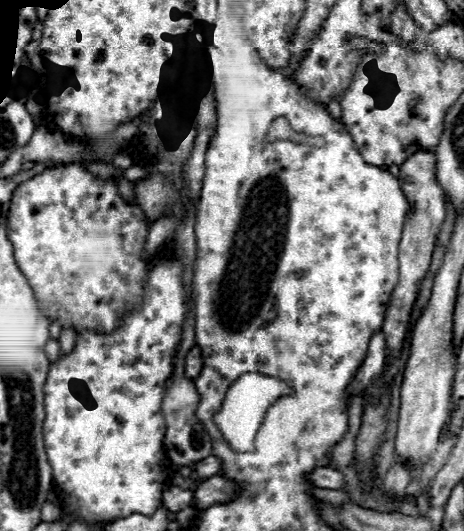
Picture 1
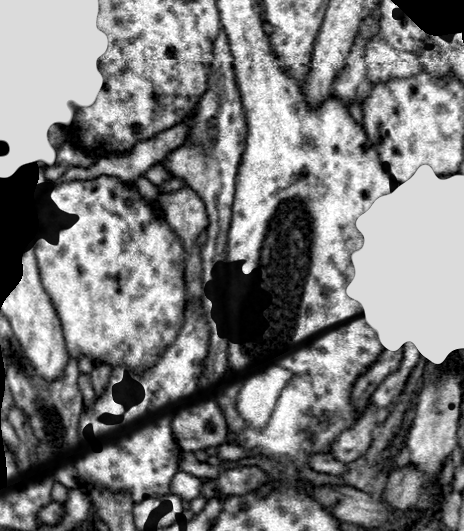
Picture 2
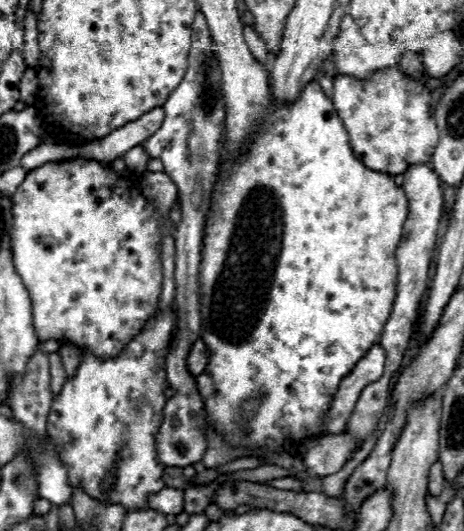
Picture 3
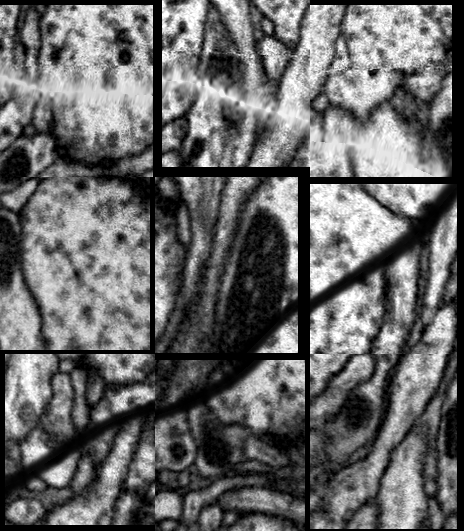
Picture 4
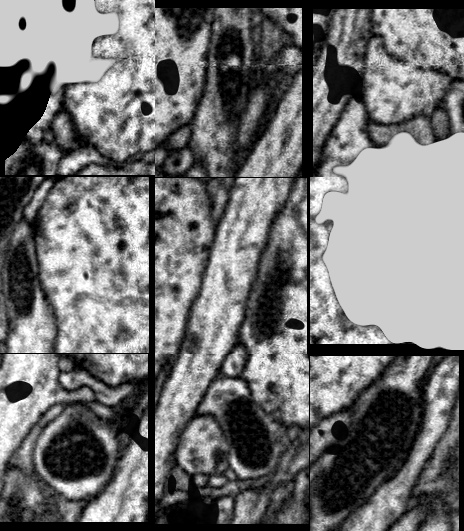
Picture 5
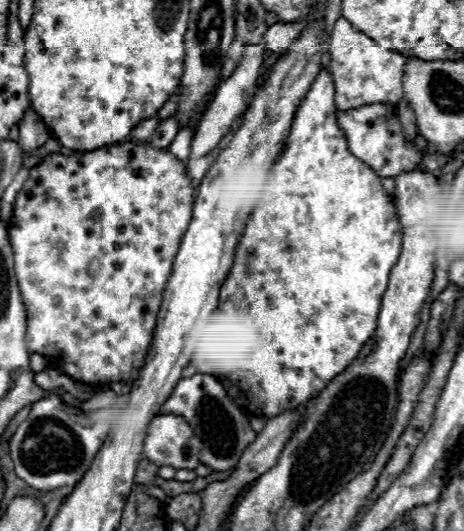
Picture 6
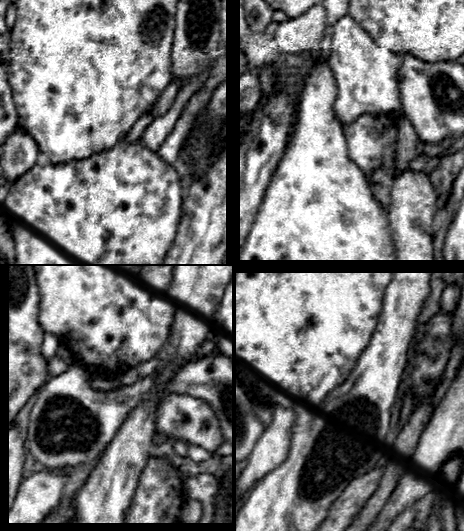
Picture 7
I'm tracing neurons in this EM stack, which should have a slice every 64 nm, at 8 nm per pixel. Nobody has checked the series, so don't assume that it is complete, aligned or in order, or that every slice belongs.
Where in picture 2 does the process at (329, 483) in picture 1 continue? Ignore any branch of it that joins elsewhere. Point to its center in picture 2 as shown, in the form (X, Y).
(320, 463)

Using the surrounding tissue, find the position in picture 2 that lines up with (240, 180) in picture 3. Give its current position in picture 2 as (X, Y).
(266, 197)

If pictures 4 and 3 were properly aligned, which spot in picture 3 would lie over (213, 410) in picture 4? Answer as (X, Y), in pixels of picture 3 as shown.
(219, 411)

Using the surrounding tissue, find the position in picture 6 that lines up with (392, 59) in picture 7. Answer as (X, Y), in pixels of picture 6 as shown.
(390, 57)

